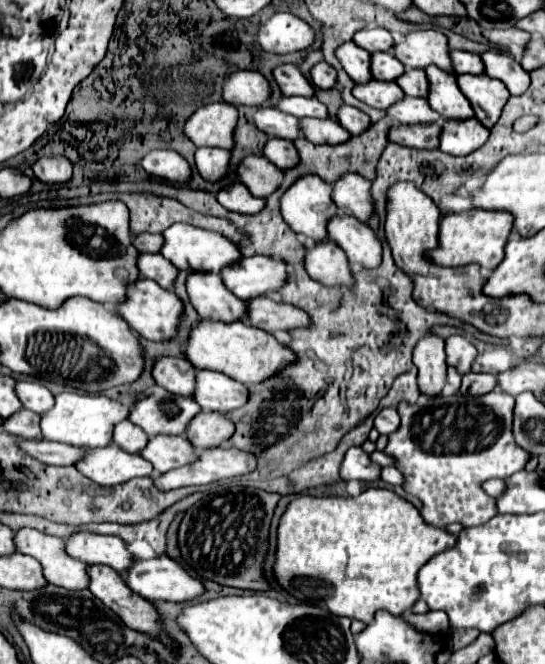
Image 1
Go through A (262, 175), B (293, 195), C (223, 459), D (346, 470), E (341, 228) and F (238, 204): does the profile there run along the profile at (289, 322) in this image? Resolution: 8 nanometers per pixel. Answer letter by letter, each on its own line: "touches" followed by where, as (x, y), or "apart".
A: apart
B: apart
C: apart
D: apart
E: apart
F: apart

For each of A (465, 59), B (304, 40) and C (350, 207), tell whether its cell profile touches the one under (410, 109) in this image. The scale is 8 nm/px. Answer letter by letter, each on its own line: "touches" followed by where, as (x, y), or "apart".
A: apart
B: apart
C: apart

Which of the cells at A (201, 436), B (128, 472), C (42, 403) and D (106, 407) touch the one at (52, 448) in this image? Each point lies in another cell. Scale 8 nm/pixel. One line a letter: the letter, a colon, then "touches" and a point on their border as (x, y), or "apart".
A: apart
B: touches (81, 457)
C: apart
D: touches (61, 442)

